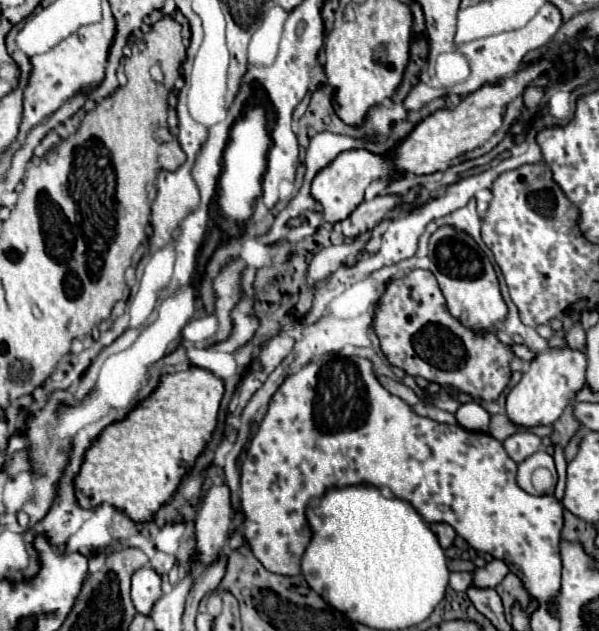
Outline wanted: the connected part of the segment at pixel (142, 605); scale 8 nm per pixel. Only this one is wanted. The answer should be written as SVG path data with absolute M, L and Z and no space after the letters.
M141 567L131 579L131 597L137 613L149 615L157 599L163 595L161 577L151 567Z

